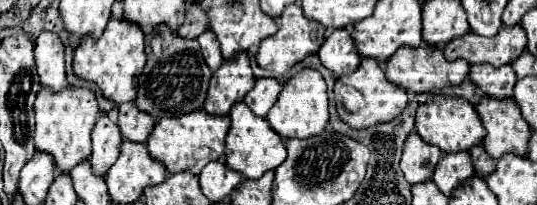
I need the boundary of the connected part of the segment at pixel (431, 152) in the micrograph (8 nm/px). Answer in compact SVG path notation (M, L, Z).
M413 131L413 135L405 139L403 157L401 157L401 171L405 179L411 185L431 179L433 169L441 159L441 155L443 153L439 151L439 147L431 147L431 143L423 143L423 139L419 139L419 135Z

